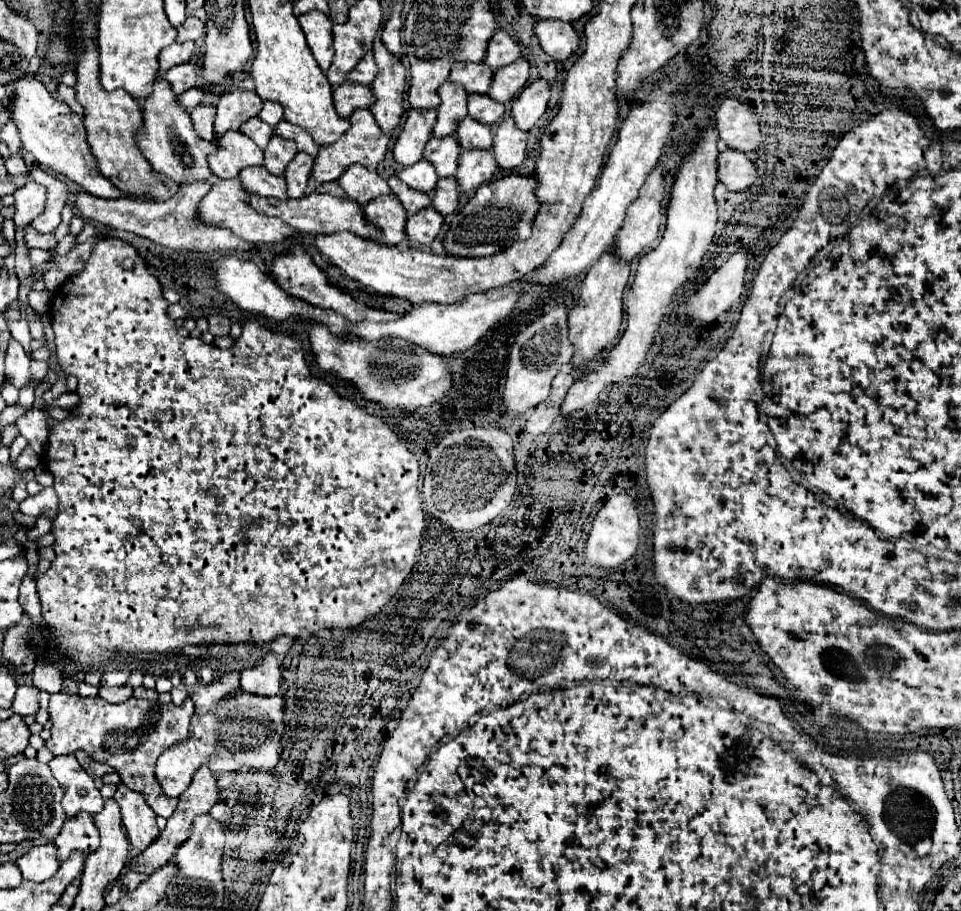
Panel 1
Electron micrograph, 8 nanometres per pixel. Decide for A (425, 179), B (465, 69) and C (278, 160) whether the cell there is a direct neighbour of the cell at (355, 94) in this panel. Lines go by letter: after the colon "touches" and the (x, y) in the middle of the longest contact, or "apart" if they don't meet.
A: apart
B: apart
C: apart

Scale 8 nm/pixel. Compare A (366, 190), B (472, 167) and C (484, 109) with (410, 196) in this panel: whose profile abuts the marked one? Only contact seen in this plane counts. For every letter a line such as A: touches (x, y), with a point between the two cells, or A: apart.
A: touches (388, 186)
B: apart
C: apart

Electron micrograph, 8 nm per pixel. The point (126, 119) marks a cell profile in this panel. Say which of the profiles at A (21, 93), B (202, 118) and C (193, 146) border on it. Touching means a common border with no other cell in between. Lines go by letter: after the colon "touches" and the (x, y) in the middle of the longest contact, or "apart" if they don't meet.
A: touches (95, 160)
B: apart
C: touches (144, 154)

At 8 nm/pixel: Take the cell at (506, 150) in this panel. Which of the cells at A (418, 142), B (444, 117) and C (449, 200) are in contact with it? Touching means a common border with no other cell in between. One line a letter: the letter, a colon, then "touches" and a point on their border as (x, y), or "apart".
A: apart
B: apart
C: apart

